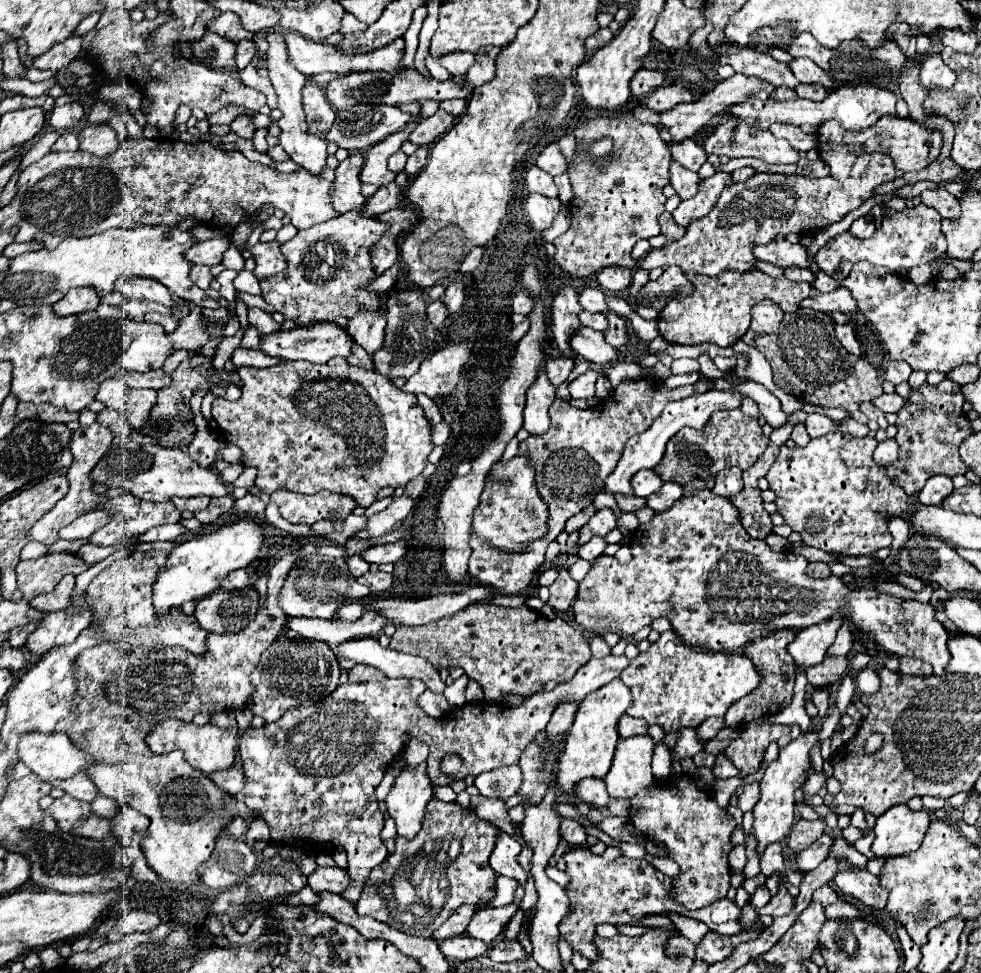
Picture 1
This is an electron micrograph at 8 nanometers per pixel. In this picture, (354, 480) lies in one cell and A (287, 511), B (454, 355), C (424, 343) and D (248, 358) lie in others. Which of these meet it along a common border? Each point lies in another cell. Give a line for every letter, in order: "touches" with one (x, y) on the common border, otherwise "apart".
A: touches (317, 492)
B: touches (407, 391)
C: touches (382, 374)
D: touches (259, 367)

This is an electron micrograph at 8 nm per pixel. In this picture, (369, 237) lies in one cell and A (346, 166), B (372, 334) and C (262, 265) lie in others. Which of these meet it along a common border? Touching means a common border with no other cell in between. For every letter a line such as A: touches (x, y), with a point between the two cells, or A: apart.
A: touches (350, 210)
B: touches (366, 307)
C: touches (281, 271)

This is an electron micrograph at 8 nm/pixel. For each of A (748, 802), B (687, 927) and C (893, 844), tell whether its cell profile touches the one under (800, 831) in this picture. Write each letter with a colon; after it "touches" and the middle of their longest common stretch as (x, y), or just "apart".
A: apart
B: apart
C: apart

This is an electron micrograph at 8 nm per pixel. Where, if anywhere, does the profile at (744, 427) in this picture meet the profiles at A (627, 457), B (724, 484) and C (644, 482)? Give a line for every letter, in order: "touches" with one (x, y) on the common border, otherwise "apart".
A: touches (691, 428)
B: touches (727, 467)
C: touches (658, 475)

